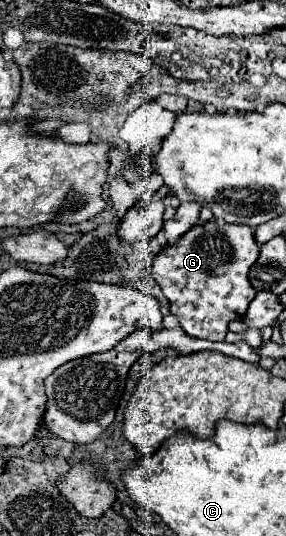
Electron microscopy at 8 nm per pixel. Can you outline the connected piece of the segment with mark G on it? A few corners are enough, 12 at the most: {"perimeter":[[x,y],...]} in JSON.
{"perimeter":[[222,218],[192,226],[152,276],[182,330],[224,340],[256,290],[258,242]]}

